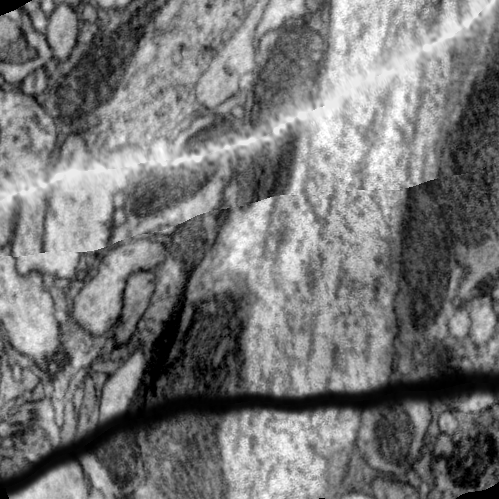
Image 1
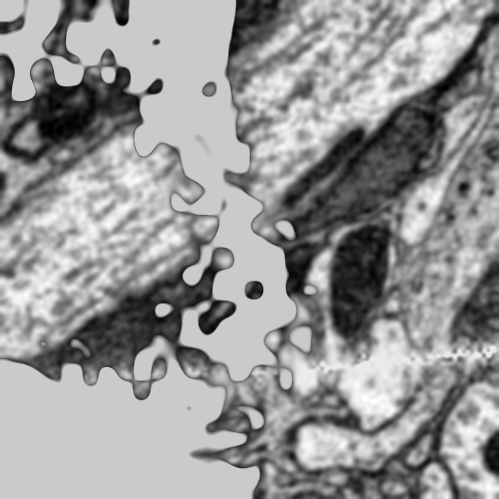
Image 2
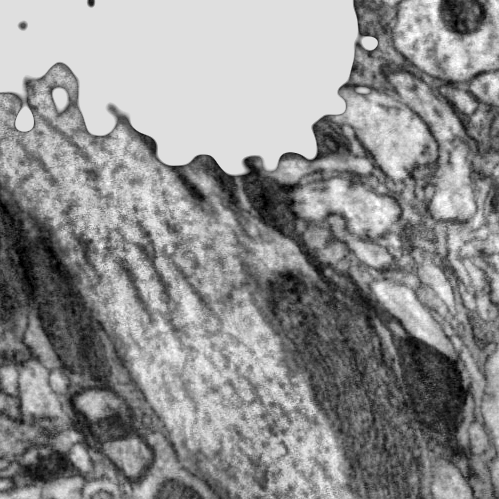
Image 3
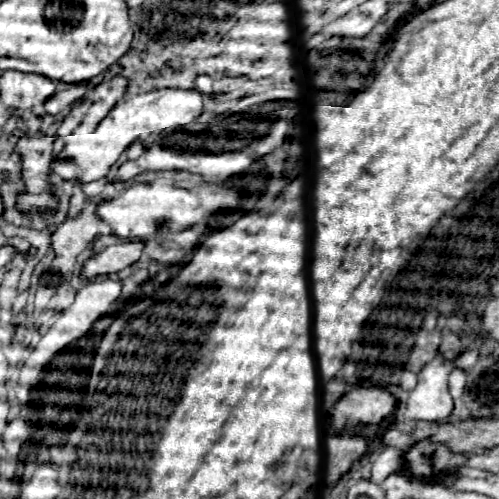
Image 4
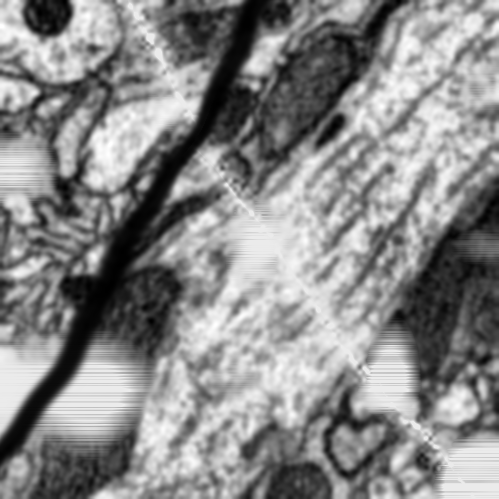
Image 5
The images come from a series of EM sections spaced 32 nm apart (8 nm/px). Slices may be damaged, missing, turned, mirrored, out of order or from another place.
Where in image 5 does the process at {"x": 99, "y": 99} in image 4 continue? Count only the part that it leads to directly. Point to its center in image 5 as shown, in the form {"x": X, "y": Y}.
{"x": 69, "y": 136}

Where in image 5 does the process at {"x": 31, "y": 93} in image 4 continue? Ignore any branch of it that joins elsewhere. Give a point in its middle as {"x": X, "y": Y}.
{"x": 6, "y": 93}

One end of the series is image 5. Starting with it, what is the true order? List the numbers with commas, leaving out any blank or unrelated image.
5, 4, 3, 2, 1

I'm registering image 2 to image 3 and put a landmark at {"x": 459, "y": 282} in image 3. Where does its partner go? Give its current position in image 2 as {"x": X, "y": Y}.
{"x": 237, "y": 459}

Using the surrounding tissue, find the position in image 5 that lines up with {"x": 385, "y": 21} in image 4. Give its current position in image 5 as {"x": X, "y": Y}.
{"x": 373, "y": 10}

